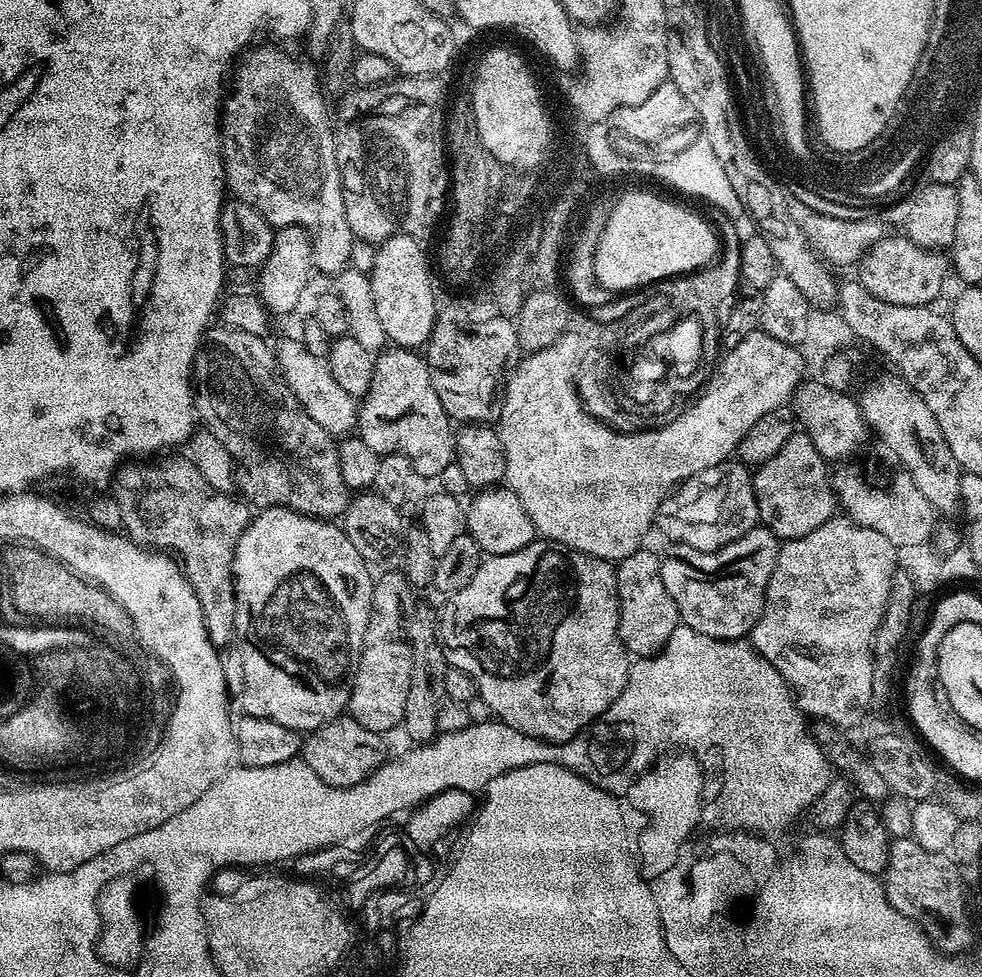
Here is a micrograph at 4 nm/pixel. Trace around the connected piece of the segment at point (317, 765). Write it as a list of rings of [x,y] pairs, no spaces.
[[[345,714],[338,720],[315,728],[302,740],[302,759],[318,774],[323,785],[329,788],[352,788],[368,779],[381,764],[385,763],[384,744],[381,733],[366,730],[351,715]]]

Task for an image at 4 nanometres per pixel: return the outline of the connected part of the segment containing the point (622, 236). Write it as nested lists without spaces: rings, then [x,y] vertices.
[[[628,192],[620,201],[611,205],[596,245],[593,260],[593,274],[596,282],[605,293],[633,293],[639,289],[656,284],[669,277],[682,276],[703,268],[717,259],[718,232],[715,232],[702,217],[664,196],[655,196],[652,192]]]

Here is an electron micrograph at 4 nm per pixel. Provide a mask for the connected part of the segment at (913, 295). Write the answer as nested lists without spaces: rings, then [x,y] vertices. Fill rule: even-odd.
[[[885,234],[858,263],[860,275],[858,281],[874,298],[895,306],[922,307],[931,305],[931,300],[940,296],[944,288],[944,275],[950,272],[950,260],[947,255],[936,250],[918,246],[907,235],[891,236]]]

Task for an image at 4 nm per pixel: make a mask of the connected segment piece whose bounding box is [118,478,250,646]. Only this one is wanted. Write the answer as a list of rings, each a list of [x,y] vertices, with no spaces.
[[[196,478],[188,488],[186,484],[180,484],[178,490],[186,494],[168,492],[158,500],[154,496],[154,502],[148,494],[121,491],[118,500],[123,505],[120,508],[122,528],[135,544],[167,550],[175,557],[198,598],[208,637],[213,644],[224,646],[233,639],[236,626],[232,560],[236,557],[236,543],[250,523],[249,505],[235,495],[219,492],[204,478]]]

